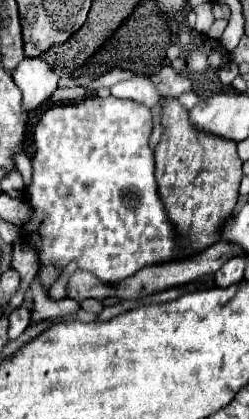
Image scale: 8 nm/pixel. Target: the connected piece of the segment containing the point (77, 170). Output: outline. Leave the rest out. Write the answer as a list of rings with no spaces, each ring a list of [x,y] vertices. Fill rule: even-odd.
[[[113,95],[109,97],[87,97],[79,103],[63,103],[63,105],[55,105],[51,109],[47,109],[41,117],[41,121],[35,125],[35,157],[33,157],[33,183],[27,189],[27,199],[33,207],[33,217],[31,221],[27,221],[21,227],[23,237],[27,237],[31,241],[31,245],[37,245],[39,251],[39,263],[45,265],[55,265],[59,269],[65,269],[71,261],[75,261],[79,265],[79,269],[91,271],[93,275],[97,275],[103,283],[119,283],[127,277],[131,277],[133,273],[137,273],[139,269],[143,269],[145,265],[155,265],[155,263],[163,263],[169,261],[171,255],[175,253],[177,241],[173,235],[173,225],[167,221],[167,215],[163,211],[163,203],[159,199],[157,193],[157,183],[155,183],[155,159],[153,159],[153,151],[149,147],[149,133],[153,131],[153,117],[151,111],[135,101],[127,101],[127,99],[117,99]],[[35,221],[41,221],[41,225],[35,229]]]

